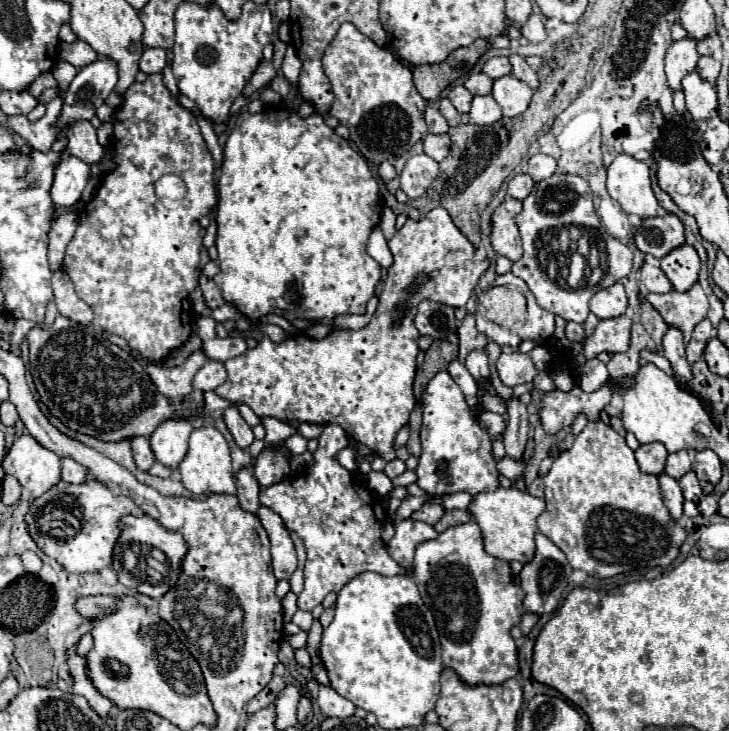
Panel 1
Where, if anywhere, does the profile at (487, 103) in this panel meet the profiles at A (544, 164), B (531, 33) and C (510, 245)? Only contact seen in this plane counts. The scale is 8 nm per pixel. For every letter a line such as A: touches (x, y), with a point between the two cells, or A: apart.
A: apart
B: apart
C: apart

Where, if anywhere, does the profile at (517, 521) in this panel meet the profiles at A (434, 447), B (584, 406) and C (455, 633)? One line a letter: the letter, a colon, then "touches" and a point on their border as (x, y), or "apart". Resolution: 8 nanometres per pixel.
A: touches (485, 491)
B: apart
C: touches (483, 543)

